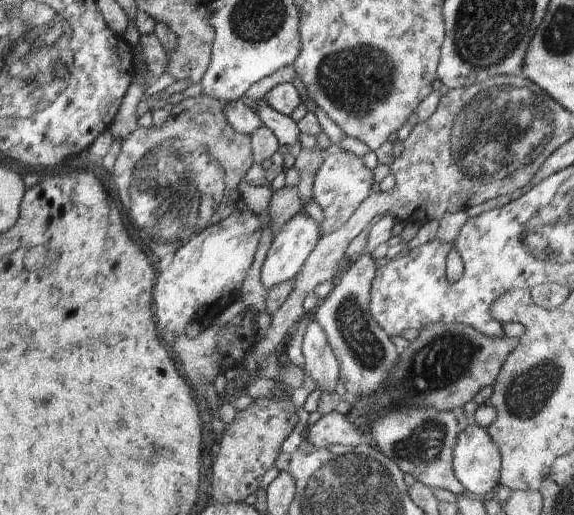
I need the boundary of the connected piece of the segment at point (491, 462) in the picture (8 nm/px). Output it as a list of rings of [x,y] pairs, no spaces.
[[[470,421],[456,438],[452,467],[454,475],[459,482],[468,490],[468,494],[482,498],[487,492],[491,492],[500,484],[500,470],[502,460],[497,445],[490,439],[483,427]]]

